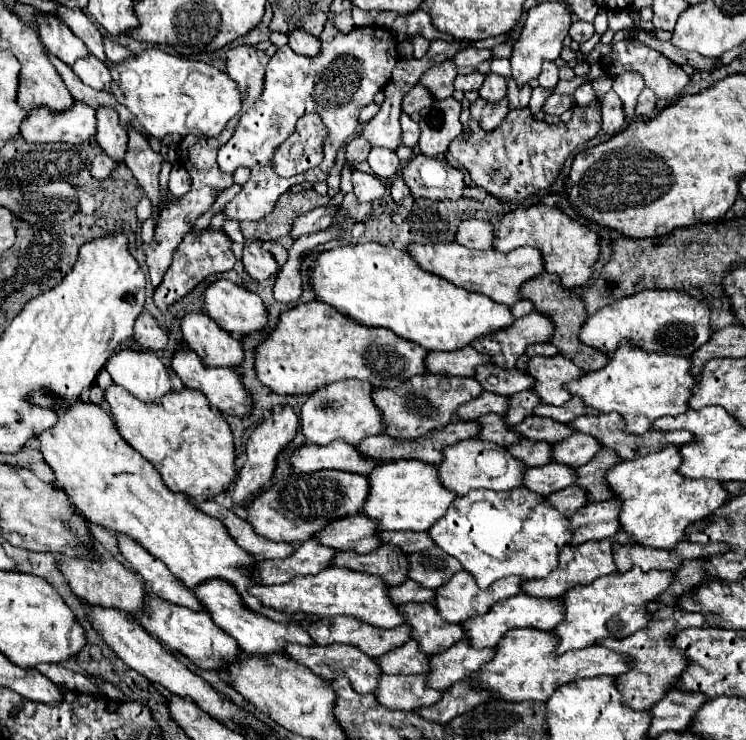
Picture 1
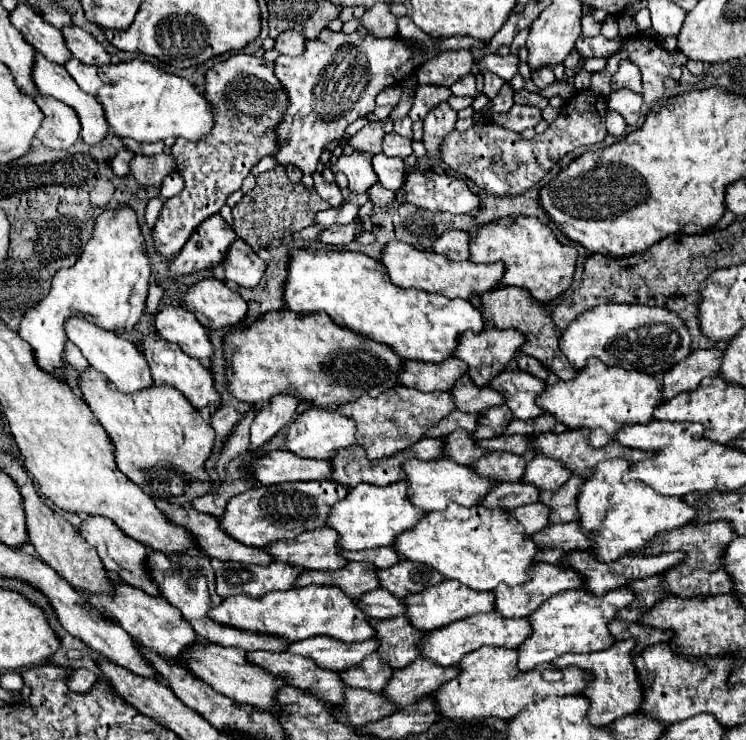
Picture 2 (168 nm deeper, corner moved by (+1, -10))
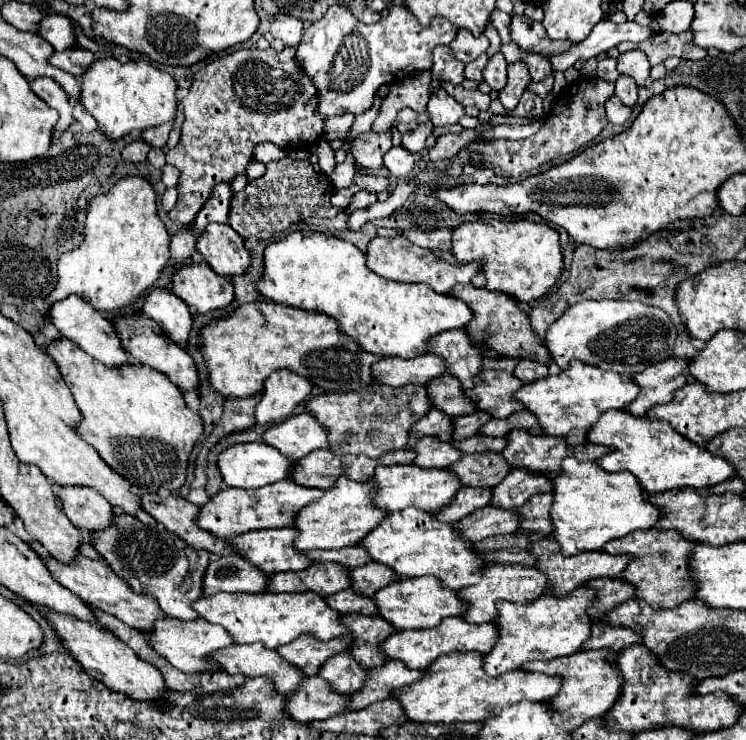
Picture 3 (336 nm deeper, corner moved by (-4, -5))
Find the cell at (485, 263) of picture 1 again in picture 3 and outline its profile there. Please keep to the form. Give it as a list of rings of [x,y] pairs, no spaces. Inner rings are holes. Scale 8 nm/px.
[[[374,237],[370,243],[368,243],[368,251],[366,251],[366,257],[368,257],[368,267],[390,279],[390,281],[400,281],[400,283],[426,283],[430,289],[434,289],[436,293],[450,293],[452,287],[460,285],[460,283],[470,283],[470,279],[482,271],[480,263],[466,263],[466,265],[454,265],[454,263],[448,263],[446,259],[434,255],[430,249],[424,249],[424,247],[418,247],[414,243],[410,243],[408,239],[404,237],[398,237],[398,239],[384,239],[384,237]]]

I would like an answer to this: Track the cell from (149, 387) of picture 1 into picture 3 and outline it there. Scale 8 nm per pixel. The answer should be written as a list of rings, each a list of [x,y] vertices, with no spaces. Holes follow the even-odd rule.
[[[70,295],[64,301],[58,301],[50,309],[50,319],[52,325],[70,341],[74,341],[78,347],[82,347],[88,355],[104,363],[106,367],[124,367],[130,365],[130,357],[126,349],[122,347],[122,341],[118,341],[118,333],[114,331],[112,323],[98,311],[94,311],[84,299],[78,295]]]

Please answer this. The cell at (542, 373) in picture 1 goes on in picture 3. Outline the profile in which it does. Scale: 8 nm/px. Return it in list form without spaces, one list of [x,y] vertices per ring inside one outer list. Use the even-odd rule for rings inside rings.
[[[482,371],[474,377],[474,383],[478,393],[472,399],[478,401],[478,409],[490,411],[492,417],[504,419],[526,409],[512,397],[512,393],[524,385],[516,375],[508,371]]]

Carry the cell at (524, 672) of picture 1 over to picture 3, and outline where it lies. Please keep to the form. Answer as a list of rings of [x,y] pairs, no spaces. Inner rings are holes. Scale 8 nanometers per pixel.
[[[452,651],[442,655],[428,675],[404,689],[394,691],[394,697],[402,703],[406,715],[414,723],[454,723],[454,721],[484,721],[498,715],[506,705],[514,705],[522,699],[546,701],[558,695],[562,677],[542,675],[538,671],[510,671],[498,677],[490,677],[482,671],[484,655],[478,651]]]

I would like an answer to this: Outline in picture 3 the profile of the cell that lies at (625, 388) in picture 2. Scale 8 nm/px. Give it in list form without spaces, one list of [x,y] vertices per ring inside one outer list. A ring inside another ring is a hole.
[[[574,361],[570,363],[570,369],[562,371],[560,375],[548,375],[540,381],[524,383],[520,391],[514,393],[514,399],[522,401],[528,411],[532,411],[540,427],[548,435],[560,435],[566,437],[570,445],[584,445],[588,443],[586,435],[594,423],[602,417],[608,409],[624,409],[638,397],[640,387],[630,379],[622,379],[616,371],[602,371],[600,367],[590,367],[588,363]]]

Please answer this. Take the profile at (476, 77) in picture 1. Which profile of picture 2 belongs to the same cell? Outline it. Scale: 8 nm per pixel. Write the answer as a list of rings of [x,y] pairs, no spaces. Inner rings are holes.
[[[467,74],[467,76],[463,76],[461,80],[457,80],[455,84],[453,84],[453,88],[451,88],[451,92],[455,94],[455,96],[477,96],[475,94],[475,74]]]

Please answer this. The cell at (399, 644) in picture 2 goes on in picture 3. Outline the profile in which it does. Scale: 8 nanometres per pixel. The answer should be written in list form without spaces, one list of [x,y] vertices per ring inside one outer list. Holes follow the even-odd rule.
[[[344,615],[344,623],[356,637],[356,643],[350,647],[350,653],[354,655],[354,659],[358,659],[362,667],[380,667],[388,661],[382,651],[382,641],[394,635],[396,627],[392,629],[386,619],[378,619],[378,615]]]

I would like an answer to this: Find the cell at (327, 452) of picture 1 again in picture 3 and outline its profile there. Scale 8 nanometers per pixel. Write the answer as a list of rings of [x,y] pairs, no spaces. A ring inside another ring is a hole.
[[[242,443],[228,447],[218,457],[218,467],[228,487],[242,487],[242,489],[256,489],[268,483],[276,483],[282,479],[290,479],[290,467],[294,461],[286,459],[280,451],[274,451],[268,443]]]

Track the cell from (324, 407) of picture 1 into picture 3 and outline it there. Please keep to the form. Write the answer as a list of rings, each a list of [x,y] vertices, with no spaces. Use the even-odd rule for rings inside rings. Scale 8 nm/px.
[[[300,413],[290,419],[270,427],[264,433],[264,443],[276,447],[288,459],[302,459],[302,455],[310,455],[314,449],[326,449],[328,431],[314,419],[314,415]]]

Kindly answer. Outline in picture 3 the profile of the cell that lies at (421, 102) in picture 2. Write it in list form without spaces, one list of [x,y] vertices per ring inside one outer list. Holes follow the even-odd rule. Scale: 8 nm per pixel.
[[[442,45],[434,49],[434,65],[430,73],[434,75],[430,83],[430,93],[434,93],[442,87],[442,83],[460,85],[464,81],[464,63],[450,55],[450,47]]]

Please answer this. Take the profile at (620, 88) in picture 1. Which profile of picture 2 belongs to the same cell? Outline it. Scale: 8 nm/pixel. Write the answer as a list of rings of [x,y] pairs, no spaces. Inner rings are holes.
[[[621,60],[617,72],[611,78],[611,88],[629,88],[633,92],[641,92],[641,72],[631,60]]]

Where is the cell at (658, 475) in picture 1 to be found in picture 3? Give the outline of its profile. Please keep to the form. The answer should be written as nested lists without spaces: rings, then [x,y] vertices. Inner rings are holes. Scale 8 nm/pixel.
[[[568,457],[562,461],[562,475],[554,479],[554,539],[566,557],[582,551],[602,551],[610,539],[620,539],[636,529],[652,529],[660,519],[660,509],[648,501],[648,495],[638,487],[634,475],[620,471],[610,473],[598,467],[596,461],[578,461]]]

